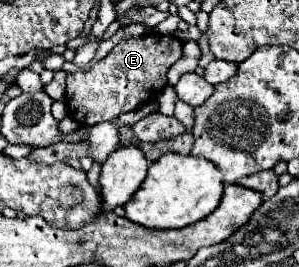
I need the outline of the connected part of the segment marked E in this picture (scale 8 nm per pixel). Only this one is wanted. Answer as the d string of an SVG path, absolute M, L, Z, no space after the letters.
M148 32L140 38L122 40L108 56L98 60L90 70L68 74L66 104L70 116L82 126L108 122L122 112L130 112L146 102L154 102L168 84L170 66L182 56L182 42L176 36Z

